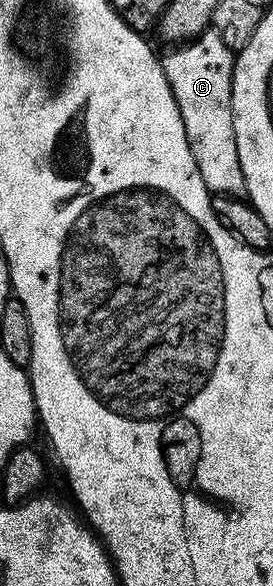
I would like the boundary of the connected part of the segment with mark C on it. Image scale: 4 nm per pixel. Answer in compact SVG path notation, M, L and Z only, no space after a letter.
M209 30L196 40L173 47L171 50L173 52L168 57L165 55L162 60L164 73L178 102L178 110L182 110L182 122L186 122L186 138L194 154L194 162L198 162L202 182L206 182L208 191L213 197L247 197L246 174L242 174L242 158L238 158L238 138L234 134L232 117L232 79L236 73L237 53L232 52L230 46L226 46L226 42L222 42L222 38L215 30Z

